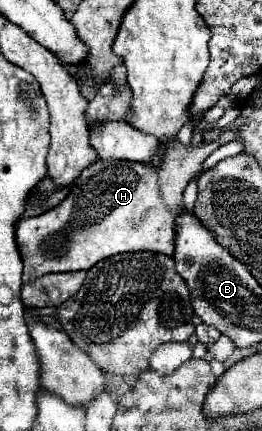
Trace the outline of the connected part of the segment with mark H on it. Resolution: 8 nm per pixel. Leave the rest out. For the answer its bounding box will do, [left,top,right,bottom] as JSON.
[16,129,238,283]

